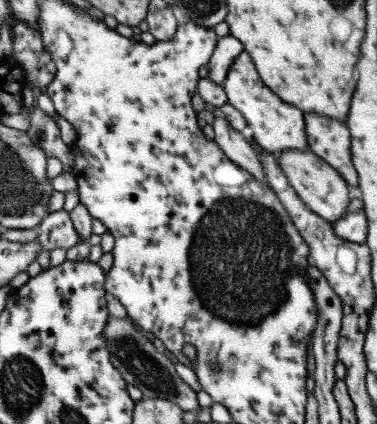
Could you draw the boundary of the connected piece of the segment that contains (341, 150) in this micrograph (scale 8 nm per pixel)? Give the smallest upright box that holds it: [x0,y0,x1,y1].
[305,113,358,189]

